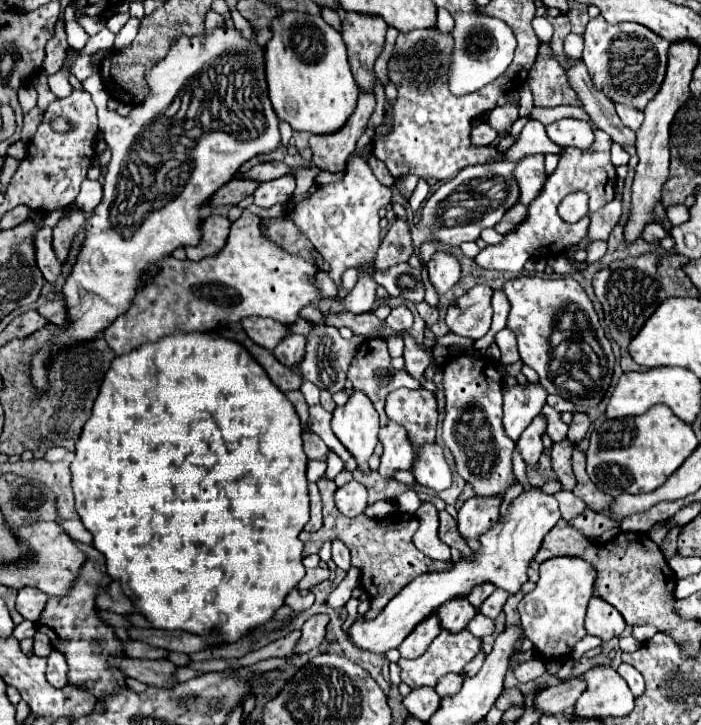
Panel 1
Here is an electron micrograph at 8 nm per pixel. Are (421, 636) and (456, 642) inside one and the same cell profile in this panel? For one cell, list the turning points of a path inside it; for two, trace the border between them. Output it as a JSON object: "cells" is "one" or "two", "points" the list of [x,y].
{"cells":"two","points":[[402,658],[412,660],[423,655],[432,644],[432,641],[440,634],[441,628]]}

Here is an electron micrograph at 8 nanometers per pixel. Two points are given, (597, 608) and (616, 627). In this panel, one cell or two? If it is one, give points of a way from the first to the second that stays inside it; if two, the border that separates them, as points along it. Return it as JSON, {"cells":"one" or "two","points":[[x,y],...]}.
{"cells":"one","points":[[610,623]]}

